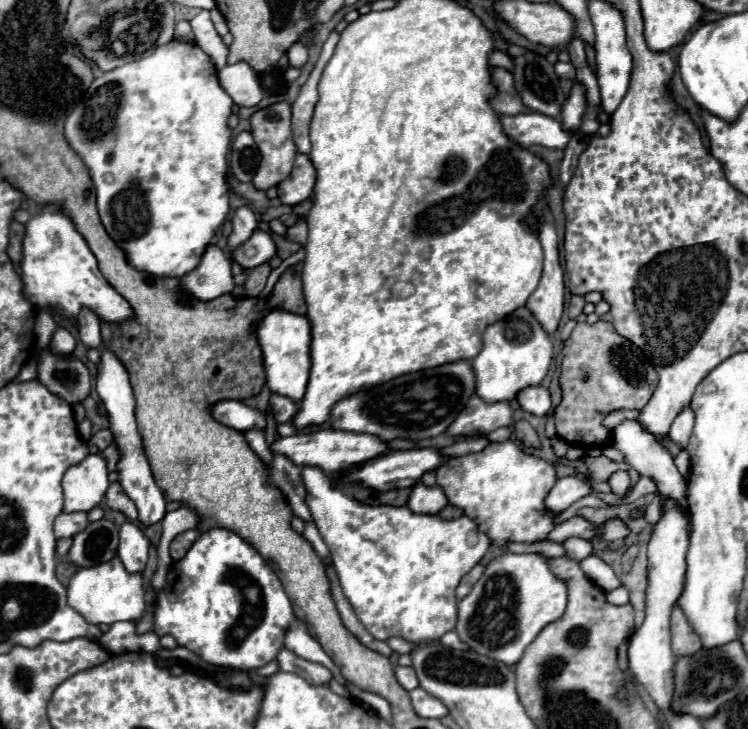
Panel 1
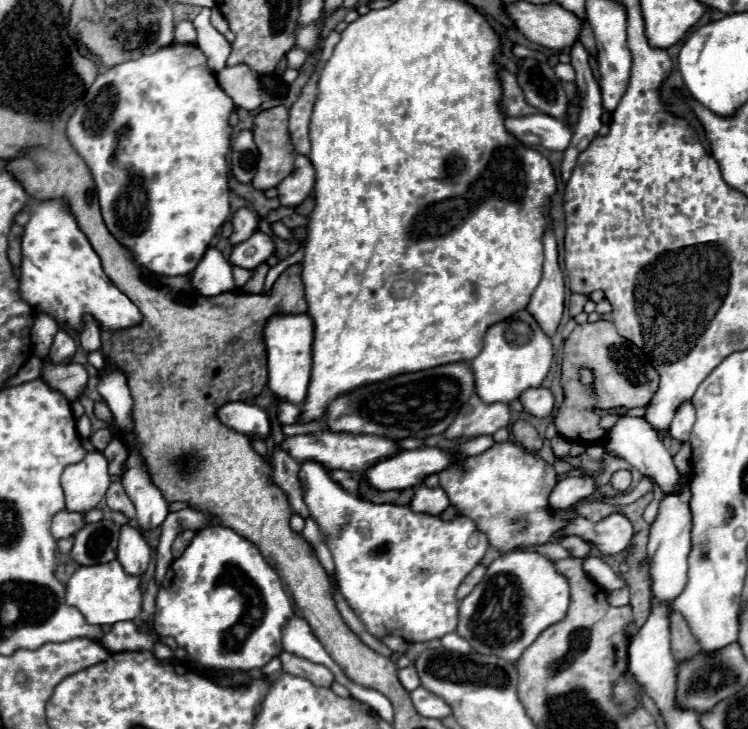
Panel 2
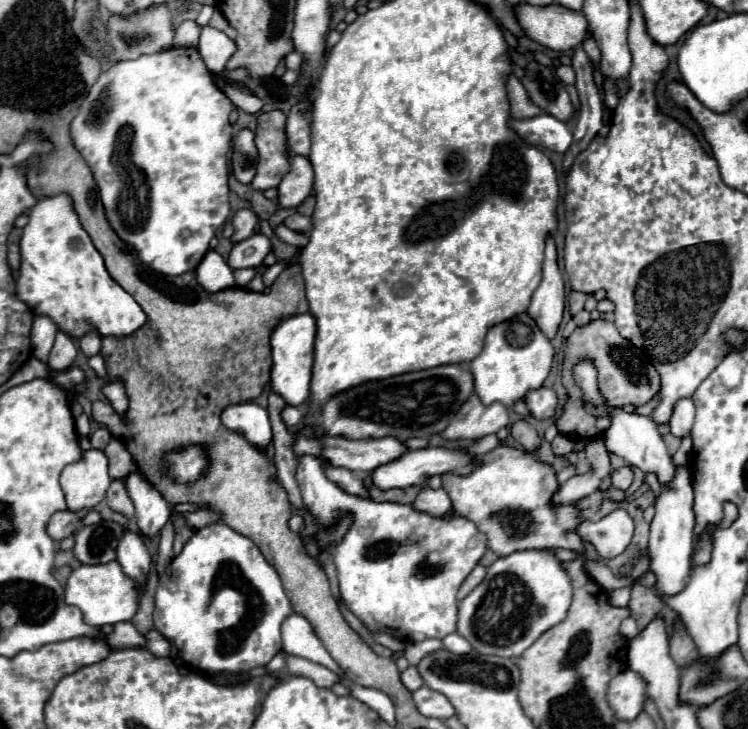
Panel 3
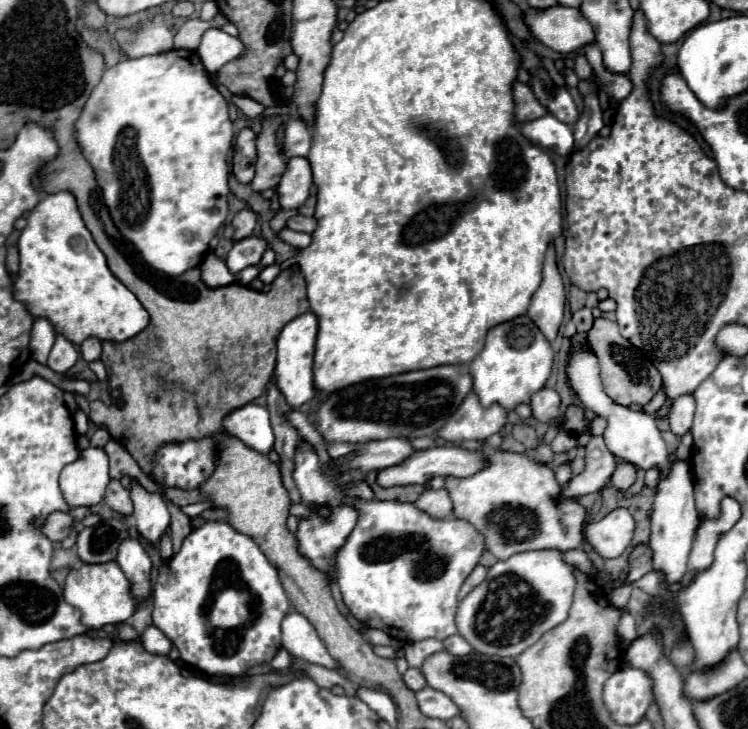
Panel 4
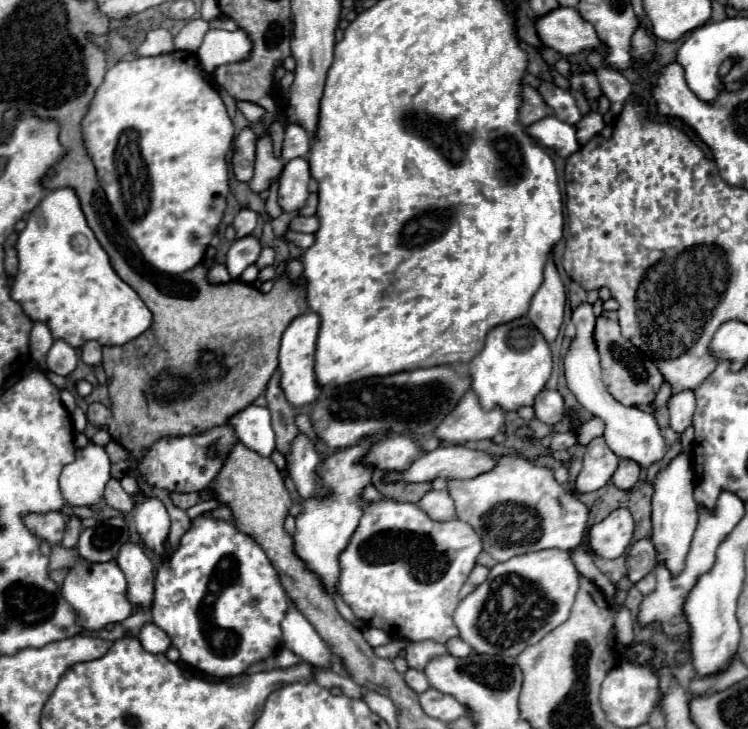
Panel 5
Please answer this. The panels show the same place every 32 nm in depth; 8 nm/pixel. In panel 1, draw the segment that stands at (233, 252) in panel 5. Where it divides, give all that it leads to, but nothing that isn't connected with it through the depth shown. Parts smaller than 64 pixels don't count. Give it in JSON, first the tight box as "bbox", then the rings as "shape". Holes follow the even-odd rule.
{"bbox":[232,228,276,268],"shape":[[[258,228],[252,234],[252,238],[232,254],[232,258],[238,260],[238,264],[242,268],[254,268],[254,266],[268,262],[274,254],[276,254],[276,244],[274,244],[272,236]]]}

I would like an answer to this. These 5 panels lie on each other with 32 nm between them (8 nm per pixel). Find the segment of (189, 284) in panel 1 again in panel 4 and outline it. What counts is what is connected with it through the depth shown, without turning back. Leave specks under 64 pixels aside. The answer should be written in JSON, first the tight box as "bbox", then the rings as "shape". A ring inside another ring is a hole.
{"bbox":[200,252,234,290],"shape":[[[208,252],[204,262],[200,264],[200,278],[212,290],[234,284],[234,274],[228,270],[226,262],[220,260],[214,252]]]}

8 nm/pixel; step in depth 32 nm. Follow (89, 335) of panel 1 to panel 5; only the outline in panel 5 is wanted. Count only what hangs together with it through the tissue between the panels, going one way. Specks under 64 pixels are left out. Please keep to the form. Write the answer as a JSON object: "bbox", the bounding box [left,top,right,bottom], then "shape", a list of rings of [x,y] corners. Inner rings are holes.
{"bbox":[82,340,102,366],"shape":[[[90,340],[86,342],[82,348],[82,360],[88,364],[88,366],[96,366],[102,362],[102,346],[96,342],[96,340]]]}

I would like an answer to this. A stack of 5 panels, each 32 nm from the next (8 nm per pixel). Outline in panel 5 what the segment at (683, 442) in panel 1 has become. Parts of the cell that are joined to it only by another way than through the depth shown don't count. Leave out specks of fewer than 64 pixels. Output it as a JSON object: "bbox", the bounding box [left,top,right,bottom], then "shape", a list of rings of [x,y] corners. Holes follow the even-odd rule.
{"bbox":[668,392,696,434],"shape":[[[680,392],[668,400],[668,410],[670,410],[670,428],[678,434],[682,434],[690,424],[692,424],[692,414],[696,408],[696,398],[694,392]]]}

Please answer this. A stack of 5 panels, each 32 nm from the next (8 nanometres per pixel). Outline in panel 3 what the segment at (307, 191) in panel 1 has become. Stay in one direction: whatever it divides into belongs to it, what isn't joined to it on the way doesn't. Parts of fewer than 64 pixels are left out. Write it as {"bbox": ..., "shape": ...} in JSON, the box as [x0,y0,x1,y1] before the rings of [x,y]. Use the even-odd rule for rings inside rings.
{"bbox":[278,156,314,208],"shape":[[[306,156],[292,158],[292,170],[278,186],[278,202],[282,208],[298,208],[310,194],[314,184],[314,170]]]}

